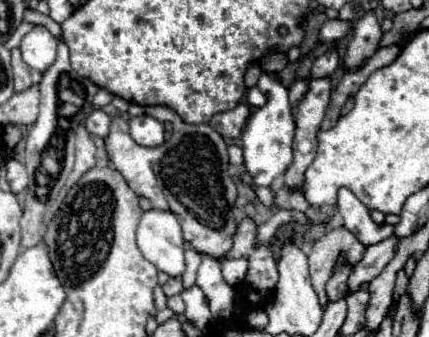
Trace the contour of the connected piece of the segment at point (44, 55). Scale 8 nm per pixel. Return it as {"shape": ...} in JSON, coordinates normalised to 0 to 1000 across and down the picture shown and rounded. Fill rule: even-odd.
{"shape":[[[79,77],[47,131],[51,172],[65,196],[75,196],[89,214],[103,214],[126,178],[131,178],[131,113],[103,83]]]}

